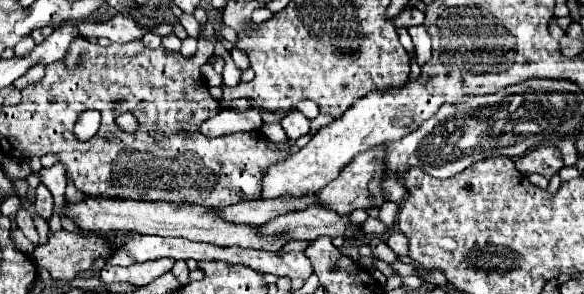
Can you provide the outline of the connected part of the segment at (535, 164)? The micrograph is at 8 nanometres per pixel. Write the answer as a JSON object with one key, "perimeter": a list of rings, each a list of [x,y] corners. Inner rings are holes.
{"perimeter":[[[540,145],[538,149],[532,149],[528,155],[516,159],[516,169],[524,175],[540,173],[550,179],[562,167],[564,167],[562,153],[556,145]]]}

